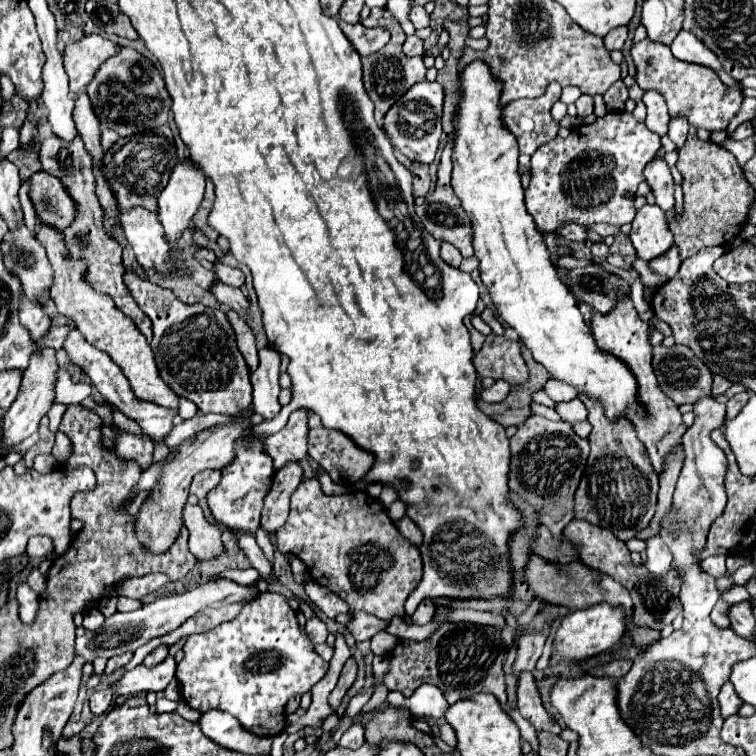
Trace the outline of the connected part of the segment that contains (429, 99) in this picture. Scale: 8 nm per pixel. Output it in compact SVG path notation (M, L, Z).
M418 82L408 92L392 104L392 108L384 116L384 132L388 134L390 142L396 150L400 150L410 160L430 164L438 150L438 140L442 134L440 114L442 114L442 102L444 102L444 90L438 82Z

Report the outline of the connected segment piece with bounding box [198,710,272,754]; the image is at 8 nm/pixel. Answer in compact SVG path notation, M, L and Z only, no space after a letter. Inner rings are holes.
M208 710L198 720L200 730L216 744L246 754L268 754L272 738L252 736L240 728L240 722L222 710Z

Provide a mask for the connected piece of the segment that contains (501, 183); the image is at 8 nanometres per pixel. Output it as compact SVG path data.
M472 60L458 72L458 104L452 118L454 126L454 170L452 170L452 188L462 202L464 212L472 222L472 244L474 254L480 260L482 282L488 288L496 312L504 324L514 328L524 342L524 346L532 352L538 364L542 364L554 380L566 382L578 390L578 394L586 394L590 400L600 402L608 420L626 418L626 410L636 410L640 416L646 416L644 406L638 402L638 382L632 374L630 366L620 358L604 352L596 344L596 336L584 322L576 298L570 294L568 286L560 280L550 252L544 244L542 232L536 230L536 224L530 212L524 206L524 190L520 184L518 172L518 142L516 136L504 126L504 106L500 104L502 86L500 80L490 72L484 60Z

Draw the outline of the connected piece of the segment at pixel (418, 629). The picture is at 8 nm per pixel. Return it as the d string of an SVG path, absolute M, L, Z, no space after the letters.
M396 616L390 620L390 626L388 626L388 632L392 632L394 636L398 638L408 638L408 640L424 640L428 634L436 632L438 624L436 622L430 622L426 626L414 626L410 624L408 620Z

